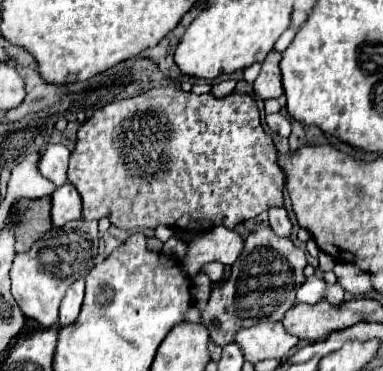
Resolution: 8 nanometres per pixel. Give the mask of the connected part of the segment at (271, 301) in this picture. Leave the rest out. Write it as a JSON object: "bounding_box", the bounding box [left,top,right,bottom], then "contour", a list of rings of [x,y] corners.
{"bounding_box":[202,227,306,347],"contour":[[[256,227],[244,239],[244,249],[236,263],[230,267],[226,281],[212,289],[210,301],[202,311],[202,323],[206,325],[210,339],[224,347],[234,341],[234,333],[240,327],[250,327],[264,321],[282,321],[284,313],[294,305],[298,287],[302,285],[306,253],[296,247],[288,237],[278,237],[270,227]]]}

